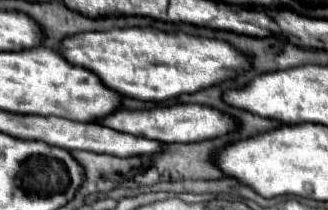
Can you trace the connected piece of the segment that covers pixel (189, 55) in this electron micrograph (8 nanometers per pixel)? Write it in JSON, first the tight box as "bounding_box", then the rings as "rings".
{"bounding_box":[57,28,245,102],"rings":[[[121,28],[107,32],[81,32],[61,40],[57,54],[69,64],[91,70],[101,82],[127,98],[143,102],[165,102],[179,94],[191,94],[211,84],[233,78],[245,70],[245,56],[233,52],[221,40],[197,38],[183,32],[161,32],[155,28]]]}

